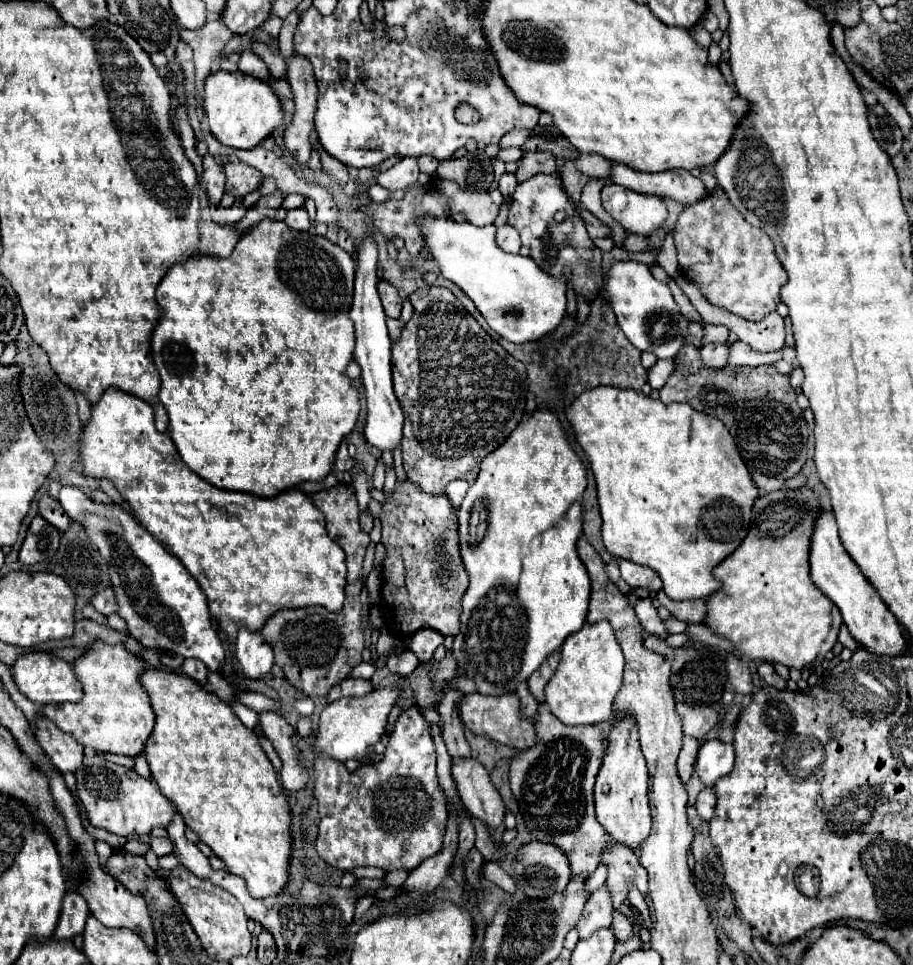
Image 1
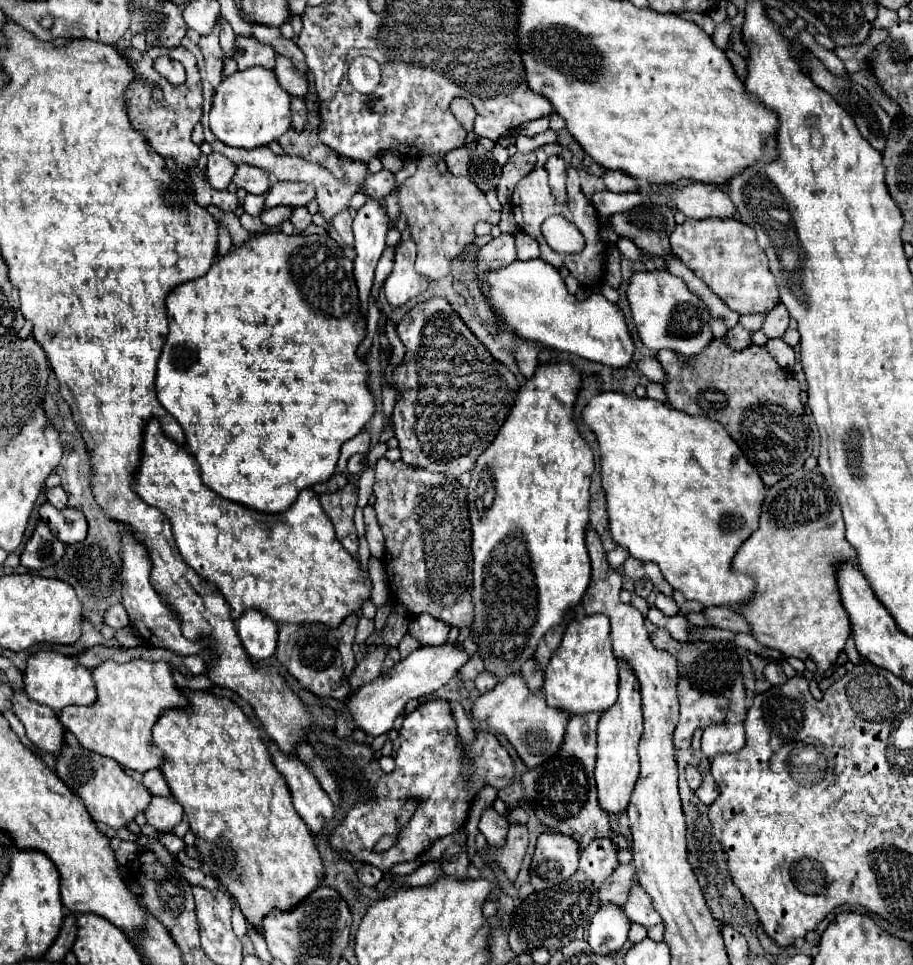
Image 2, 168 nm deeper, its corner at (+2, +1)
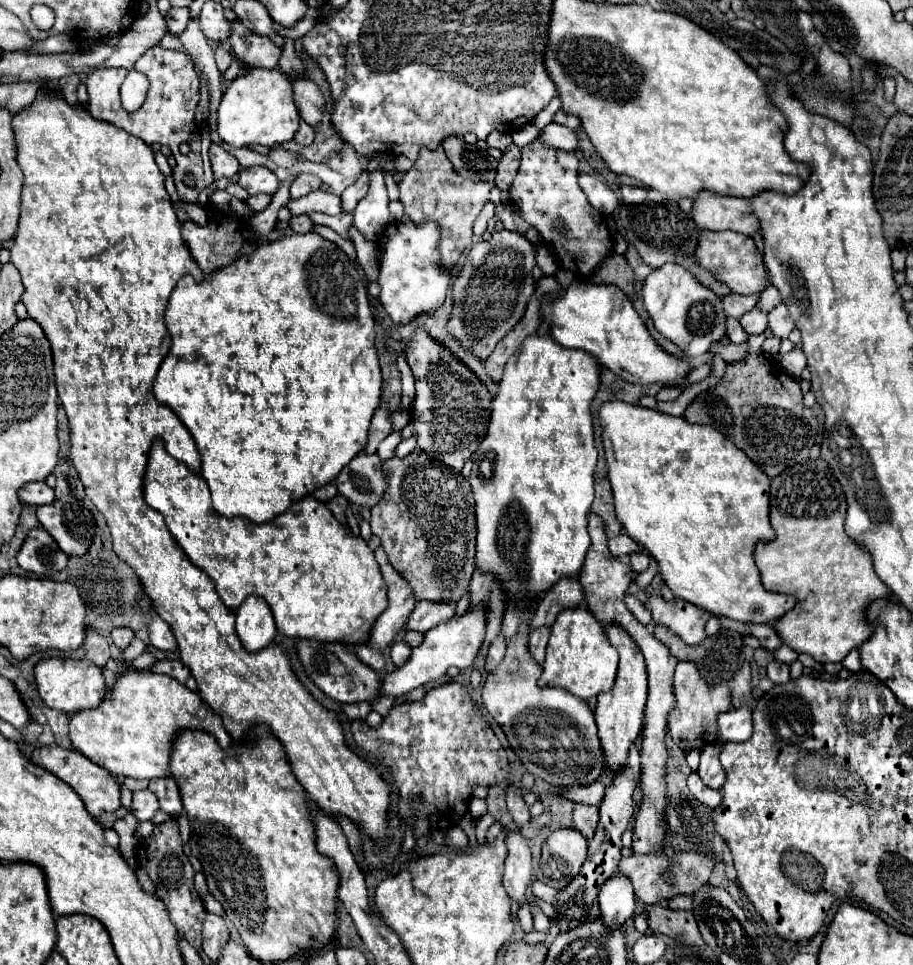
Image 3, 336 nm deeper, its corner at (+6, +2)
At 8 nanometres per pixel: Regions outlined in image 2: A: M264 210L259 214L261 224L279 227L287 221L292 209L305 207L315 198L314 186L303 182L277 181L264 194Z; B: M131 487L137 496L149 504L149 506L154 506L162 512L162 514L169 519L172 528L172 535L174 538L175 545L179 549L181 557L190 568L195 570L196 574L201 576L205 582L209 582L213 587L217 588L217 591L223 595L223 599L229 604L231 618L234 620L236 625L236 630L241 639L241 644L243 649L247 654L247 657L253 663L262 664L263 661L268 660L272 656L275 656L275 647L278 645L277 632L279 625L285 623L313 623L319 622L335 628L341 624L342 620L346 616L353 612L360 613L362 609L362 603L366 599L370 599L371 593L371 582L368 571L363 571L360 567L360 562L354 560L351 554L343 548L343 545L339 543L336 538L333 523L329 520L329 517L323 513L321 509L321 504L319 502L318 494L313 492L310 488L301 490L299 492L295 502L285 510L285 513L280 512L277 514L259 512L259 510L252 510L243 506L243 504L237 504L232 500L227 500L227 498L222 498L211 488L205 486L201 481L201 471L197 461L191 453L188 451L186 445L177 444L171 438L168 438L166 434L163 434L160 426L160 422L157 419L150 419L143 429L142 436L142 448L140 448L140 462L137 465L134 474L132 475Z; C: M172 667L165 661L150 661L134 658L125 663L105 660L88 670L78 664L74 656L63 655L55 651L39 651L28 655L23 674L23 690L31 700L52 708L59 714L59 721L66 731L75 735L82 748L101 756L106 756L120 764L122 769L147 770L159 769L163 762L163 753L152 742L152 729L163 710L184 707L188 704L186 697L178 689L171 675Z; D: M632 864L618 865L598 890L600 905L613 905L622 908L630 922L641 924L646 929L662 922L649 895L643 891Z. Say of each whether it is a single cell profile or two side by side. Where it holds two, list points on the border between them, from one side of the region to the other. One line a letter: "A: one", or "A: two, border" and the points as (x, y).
A: two, border (291, 209), (288, 206), (277, 205), (264, 210)
B: two, border (235, 622), (247, 609), (255, 608), (280, 624)
C: two, border (90, 670), (96, 696), (94, 700), (87, 705), (69, 704), (60, 711)
D: two, border (634, 877), (631, 880), (622, 907)

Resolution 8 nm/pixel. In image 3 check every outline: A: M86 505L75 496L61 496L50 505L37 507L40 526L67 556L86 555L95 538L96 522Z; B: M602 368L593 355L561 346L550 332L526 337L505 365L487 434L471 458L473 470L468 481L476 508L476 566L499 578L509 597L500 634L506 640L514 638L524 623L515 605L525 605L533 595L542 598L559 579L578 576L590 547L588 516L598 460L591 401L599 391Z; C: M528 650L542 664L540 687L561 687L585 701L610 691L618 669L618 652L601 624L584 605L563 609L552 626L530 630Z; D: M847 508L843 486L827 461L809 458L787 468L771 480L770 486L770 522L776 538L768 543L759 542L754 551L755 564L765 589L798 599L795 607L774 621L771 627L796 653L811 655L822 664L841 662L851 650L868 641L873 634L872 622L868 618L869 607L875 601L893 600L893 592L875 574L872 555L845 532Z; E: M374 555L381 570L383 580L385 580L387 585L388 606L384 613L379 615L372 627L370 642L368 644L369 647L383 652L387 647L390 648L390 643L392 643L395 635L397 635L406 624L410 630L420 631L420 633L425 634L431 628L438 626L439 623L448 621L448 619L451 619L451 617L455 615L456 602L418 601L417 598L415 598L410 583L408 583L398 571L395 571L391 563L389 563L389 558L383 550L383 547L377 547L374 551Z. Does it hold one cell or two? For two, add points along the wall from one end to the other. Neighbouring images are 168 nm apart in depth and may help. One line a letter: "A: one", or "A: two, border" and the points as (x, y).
A: one
B: one
C: two, border (550, 626), (546, 645), (542, 664)
D: one
E: two, border (418, 601), (408, 615), (407, 623)

